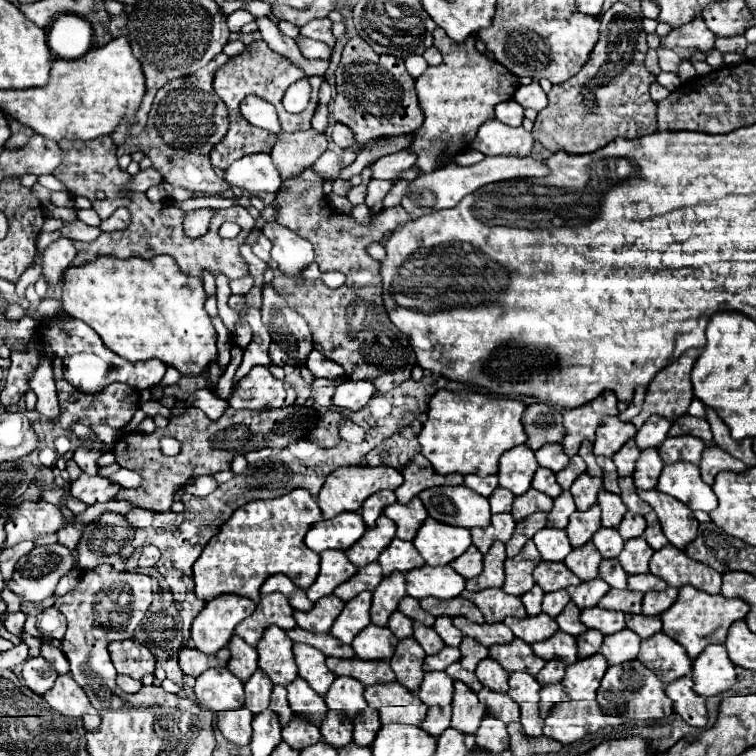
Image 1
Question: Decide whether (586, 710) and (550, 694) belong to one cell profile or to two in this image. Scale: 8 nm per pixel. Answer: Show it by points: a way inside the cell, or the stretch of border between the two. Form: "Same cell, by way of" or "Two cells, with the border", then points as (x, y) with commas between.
Two cells, with the border (544, 718), (547, 718), (549, 716), (549, 713), (552, 713), (553, 707), (555, 707), (555, 705), (561, 704), (563, 701), (570, 700)

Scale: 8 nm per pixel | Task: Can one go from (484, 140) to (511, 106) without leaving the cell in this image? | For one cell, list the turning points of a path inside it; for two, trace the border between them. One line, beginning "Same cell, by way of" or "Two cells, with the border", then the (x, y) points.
Two cells, with the border (495, 118), (501, 121), (501, 123), (504, 123), (505, 125), (511, 127), (521, 126)

